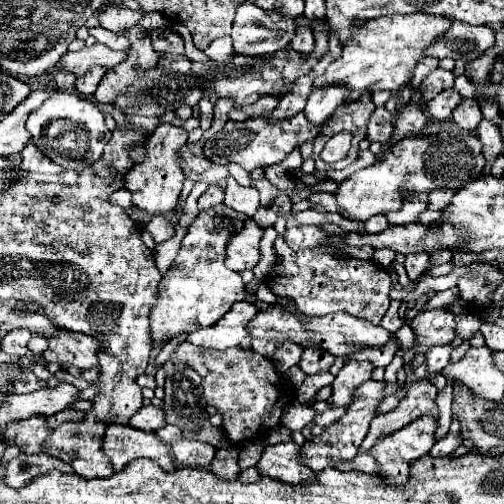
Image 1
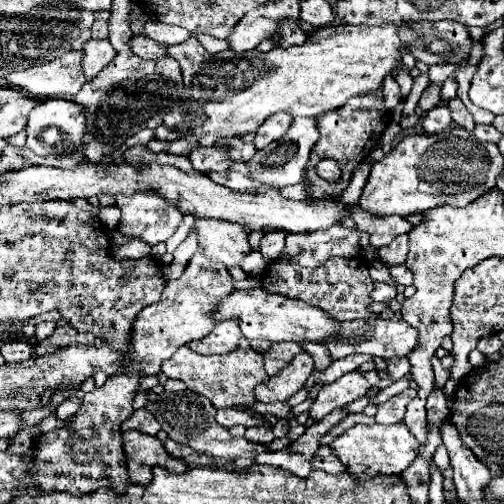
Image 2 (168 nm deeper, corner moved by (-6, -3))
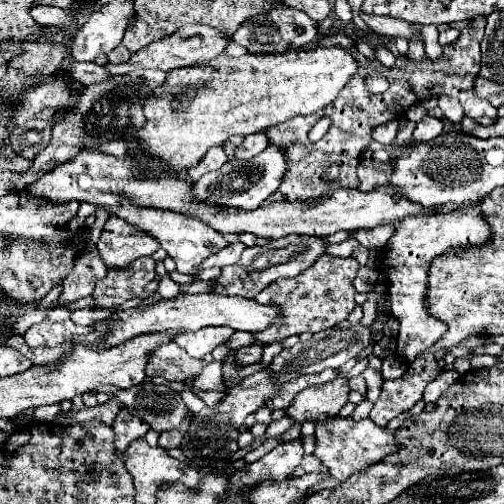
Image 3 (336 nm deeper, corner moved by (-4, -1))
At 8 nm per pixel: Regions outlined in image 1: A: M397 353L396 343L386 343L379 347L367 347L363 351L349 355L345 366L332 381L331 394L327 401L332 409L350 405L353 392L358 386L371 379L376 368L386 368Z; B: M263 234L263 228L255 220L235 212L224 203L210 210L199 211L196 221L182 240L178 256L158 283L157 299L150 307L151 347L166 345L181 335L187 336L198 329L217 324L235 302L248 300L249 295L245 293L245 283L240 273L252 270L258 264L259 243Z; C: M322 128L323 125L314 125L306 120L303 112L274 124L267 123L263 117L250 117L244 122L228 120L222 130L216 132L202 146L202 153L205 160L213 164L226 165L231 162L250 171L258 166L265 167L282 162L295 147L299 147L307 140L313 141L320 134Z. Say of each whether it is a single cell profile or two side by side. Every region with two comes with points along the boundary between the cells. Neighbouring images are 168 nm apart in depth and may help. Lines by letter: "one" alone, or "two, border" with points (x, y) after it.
A: two, border (348, 358), (368, 361), (374, 367)
B: two, border (244, 216), (241, 226), (225, 245), (224, 253), (224, 264), (239, 273)
C: one

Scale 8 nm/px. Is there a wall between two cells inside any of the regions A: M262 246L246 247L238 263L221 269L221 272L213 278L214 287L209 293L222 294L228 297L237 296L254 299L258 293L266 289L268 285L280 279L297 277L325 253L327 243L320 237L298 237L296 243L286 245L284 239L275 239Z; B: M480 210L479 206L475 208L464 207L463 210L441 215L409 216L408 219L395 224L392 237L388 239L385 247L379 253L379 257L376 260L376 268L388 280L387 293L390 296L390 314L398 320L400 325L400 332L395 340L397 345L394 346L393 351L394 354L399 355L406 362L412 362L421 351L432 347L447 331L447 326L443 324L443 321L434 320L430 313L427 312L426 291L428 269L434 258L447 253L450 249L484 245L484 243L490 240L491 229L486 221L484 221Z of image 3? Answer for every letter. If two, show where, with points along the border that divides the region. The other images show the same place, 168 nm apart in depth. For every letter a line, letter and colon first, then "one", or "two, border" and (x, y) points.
A: one
B: one

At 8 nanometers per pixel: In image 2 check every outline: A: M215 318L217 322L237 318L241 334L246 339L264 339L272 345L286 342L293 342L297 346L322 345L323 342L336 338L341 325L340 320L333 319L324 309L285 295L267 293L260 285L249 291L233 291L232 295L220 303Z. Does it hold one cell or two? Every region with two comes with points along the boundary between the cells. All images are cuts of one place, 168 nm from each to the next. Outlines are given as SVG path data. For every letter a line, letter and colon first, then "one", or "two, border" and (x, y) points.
A: one

